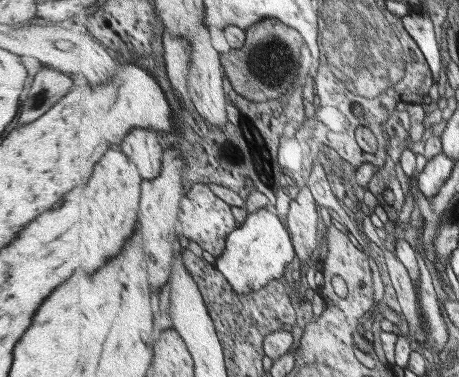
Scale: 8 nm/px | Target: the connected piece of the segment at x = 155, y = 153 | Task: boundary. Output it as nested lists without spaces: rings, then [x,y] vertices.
[[[133,129],[123,140],[123,145],[119,145],[119,149],[123,147],[123,151],[127,151],[127,155],[138,165],[144,179],[155,179],[162,172],[165,149],[160,142],[161,134],[158,131],[149,131],[147,129]]]

